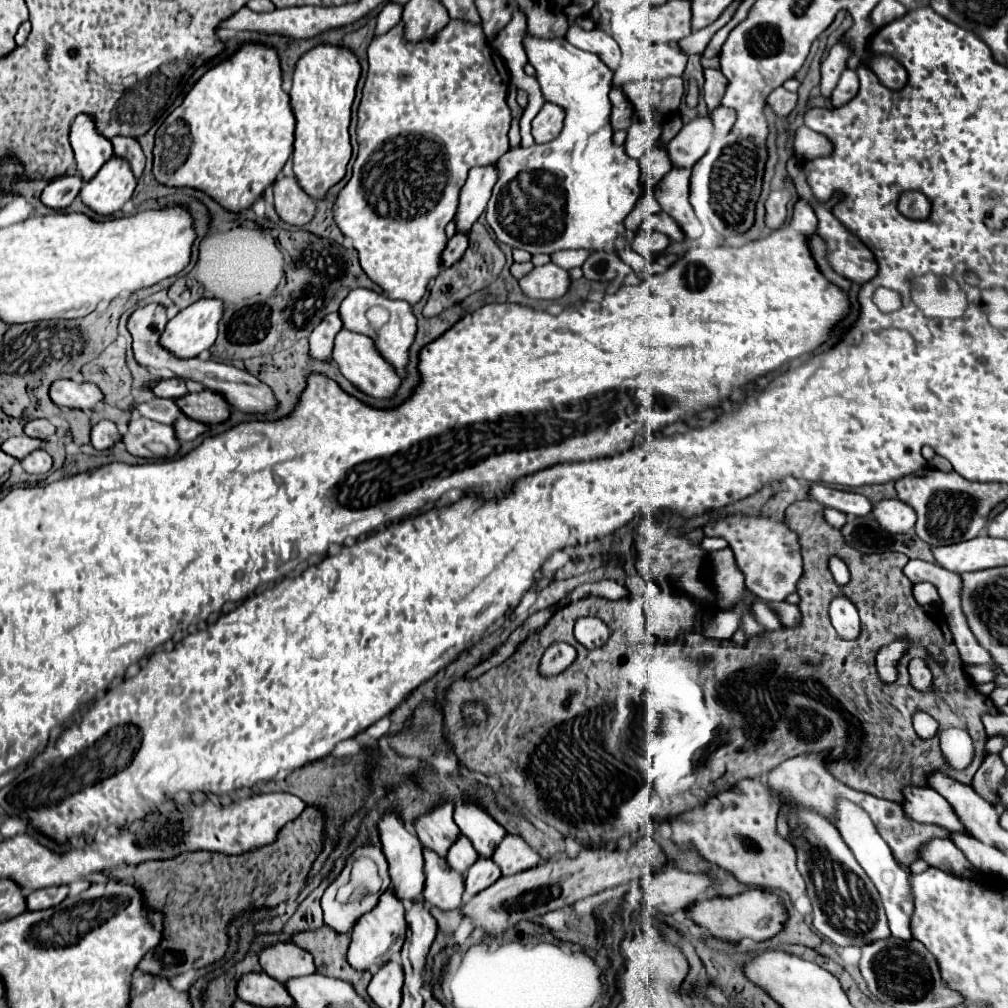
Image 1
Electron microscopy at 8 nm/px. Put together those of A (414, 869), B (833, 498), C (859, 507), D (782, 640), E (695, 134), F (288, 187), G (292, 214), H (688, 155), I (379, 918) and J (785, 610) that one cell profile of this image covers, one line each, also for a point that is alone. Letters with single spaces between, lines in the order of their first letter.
A
B C
D
E H
F G
I
J

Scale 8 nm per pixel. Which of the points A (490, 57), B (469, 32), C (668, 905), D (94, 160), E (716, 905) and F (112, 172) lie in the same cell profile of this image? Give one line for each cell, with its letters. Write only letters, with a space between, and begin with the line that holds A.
A B
C
D
E
F

